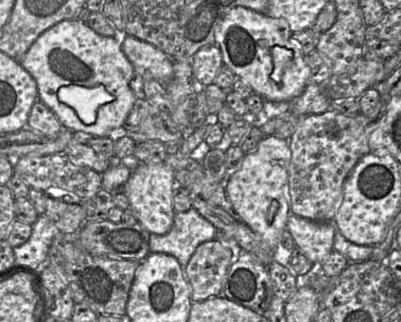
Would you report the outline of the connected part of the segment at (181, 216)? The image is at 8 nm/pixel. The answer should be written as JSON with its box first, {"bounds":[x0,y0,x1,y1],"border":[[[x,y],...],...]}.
{"bounds":[150,208,217,269],"border":[[[194,208],[175,212],[171,229],[163,235],[150,234],[150,253],[165,253],[177,259],[184,269],[196,248],[215,239],[217,229]]]}

